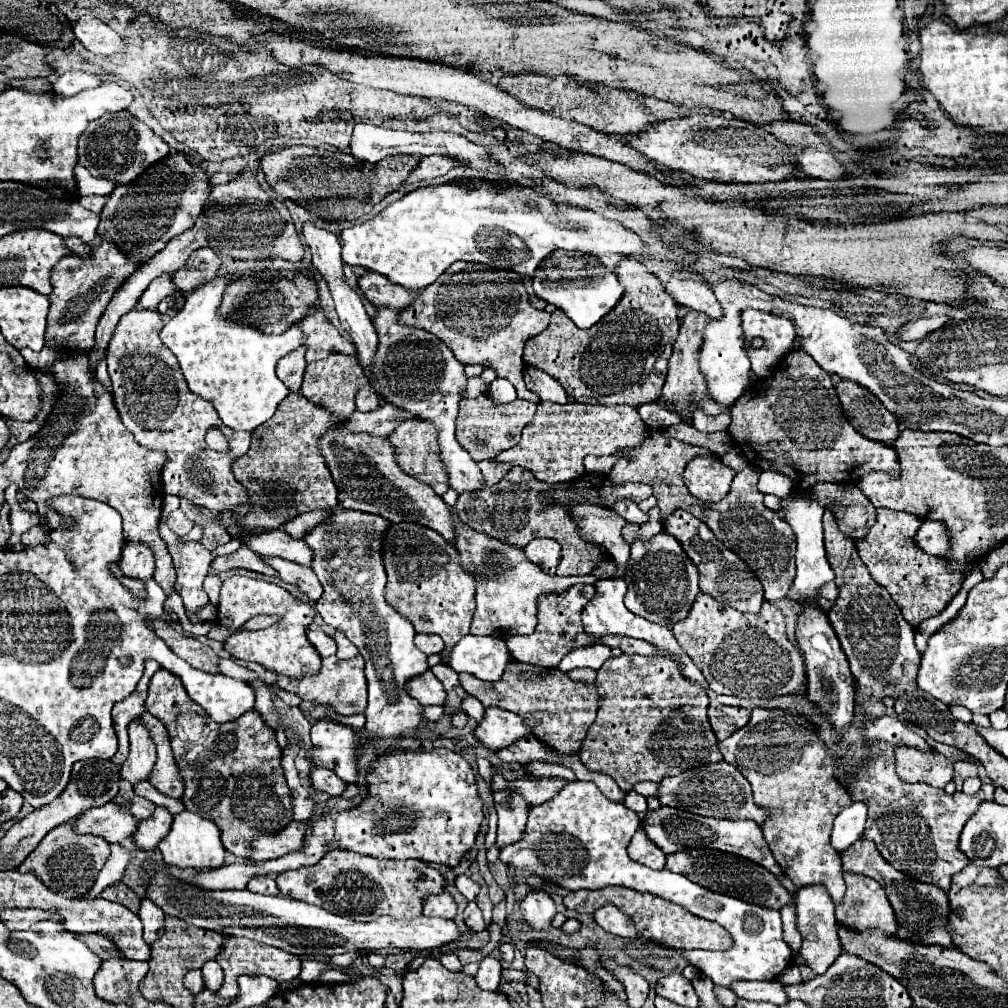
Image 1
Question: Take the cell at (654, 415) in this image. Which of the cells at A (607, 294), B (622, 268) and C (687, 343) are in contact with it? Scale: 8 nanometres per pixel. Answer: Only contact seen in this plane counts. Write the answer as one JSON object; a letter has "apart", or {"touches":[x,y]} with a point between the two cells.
{"A":"apart","B":{"touches":[647,402]},"C":{"touches":[677,413]}}

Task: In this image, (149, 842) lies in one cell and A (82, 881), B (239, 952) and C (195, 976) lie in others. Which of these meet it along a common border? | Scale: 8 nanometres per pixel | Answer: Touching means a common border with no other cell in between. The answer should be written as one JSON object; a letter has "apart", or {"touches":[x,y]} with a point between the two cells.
{"A":"apart","B":"apart","C":"apart"}

